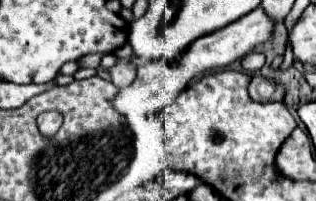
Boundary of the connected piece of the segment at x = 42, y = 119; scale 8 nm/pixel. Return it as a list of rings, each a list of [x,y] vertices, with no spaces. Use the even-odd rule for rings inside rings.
[[[43,112],[37,118],[39,130],[41,130],[41,134],[45,134],[45,138],[49,138],[49,136],[53,138],[57,134],[57,130],[61,128],[61,122],[63,122],[63,118],[57,112]]]

